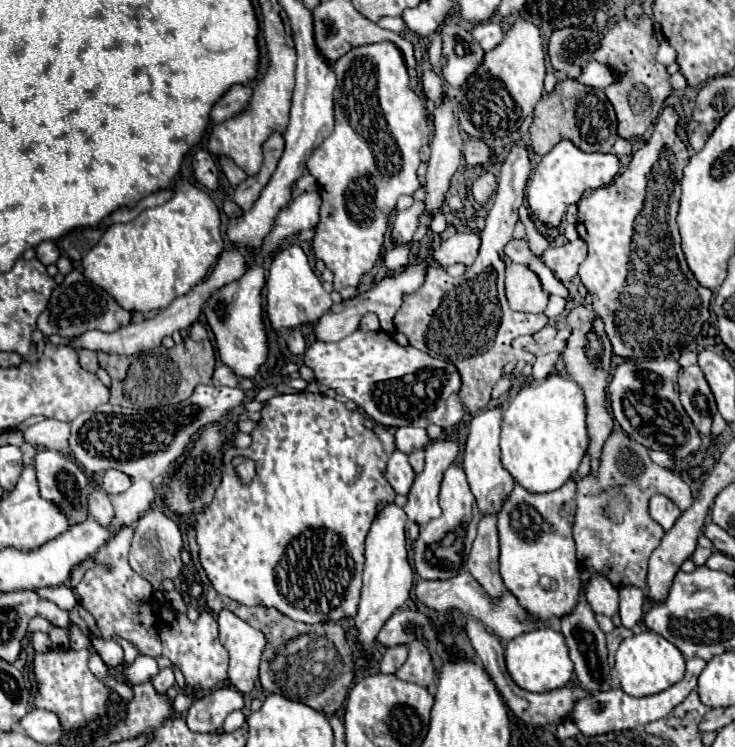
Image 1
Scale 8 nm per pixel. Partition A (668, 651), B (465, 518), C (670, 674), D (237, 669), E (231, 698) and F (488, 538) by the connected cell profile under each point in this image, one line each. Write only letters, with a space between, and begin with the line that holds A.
A C
B
D
E
F

